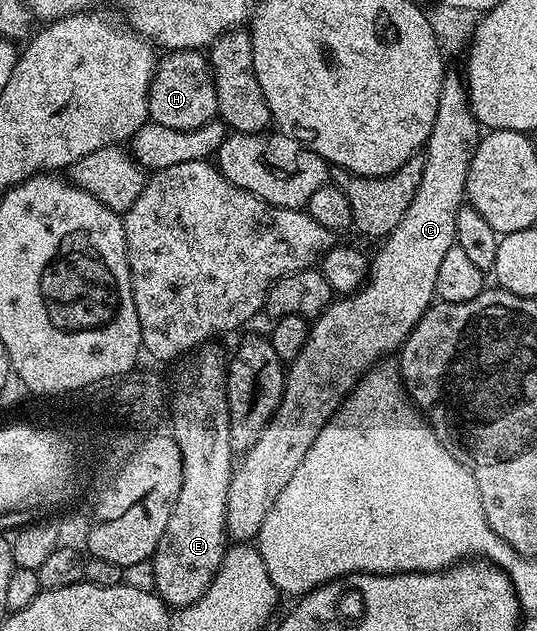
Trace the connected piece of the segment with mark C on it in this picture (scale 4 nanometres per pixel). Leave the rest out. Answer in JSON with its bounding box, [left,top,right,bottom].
[227,74,481,542]

